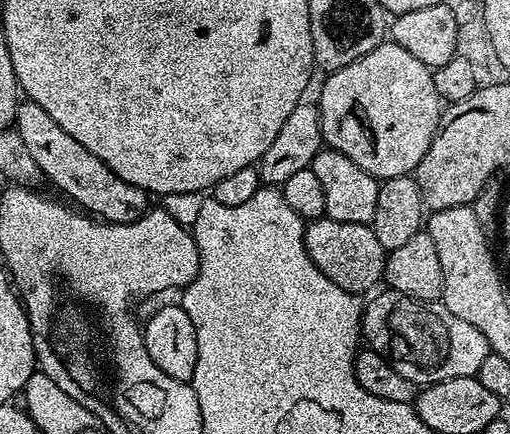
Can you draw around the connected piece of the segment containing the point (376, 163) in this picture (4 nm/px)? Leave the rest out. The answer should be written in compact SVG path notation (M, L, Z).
M386 41L351 65L332 72L326 79L329 80L321 87L319 102L324 146L351 157L359 169L371 173L378 181L416 172L419 161L423 161L431 141L437 135L443 114L443 100L435 93L430 67L423 65L419 57L411 57L411 53L407 53L407 49L398 43Z

